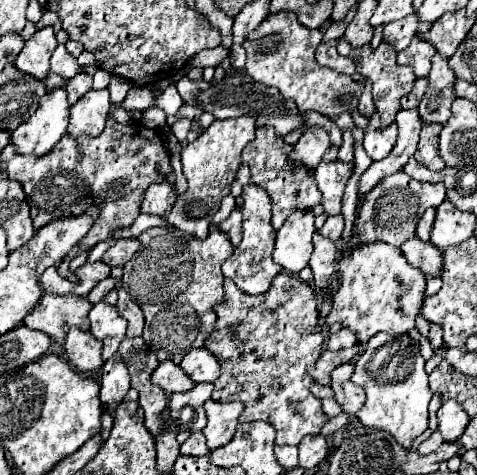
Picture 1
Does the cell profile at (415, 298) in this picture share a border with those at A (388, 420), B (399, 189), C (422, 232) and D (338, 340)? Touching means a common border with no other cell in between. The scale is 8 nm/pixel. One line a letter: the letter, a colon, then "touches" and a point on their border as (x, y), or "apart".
A: touches (387, 333)
B: touches (374, 240)
C: apart
D: touches (353, 331)

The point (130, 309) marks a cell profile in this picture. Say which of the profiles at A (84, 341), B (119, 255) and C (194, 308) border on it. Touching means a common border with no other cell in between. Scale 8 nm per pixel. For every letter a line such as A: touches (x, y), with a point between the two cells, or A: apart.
A: apart
B: apart
C: touches (139, 307)

